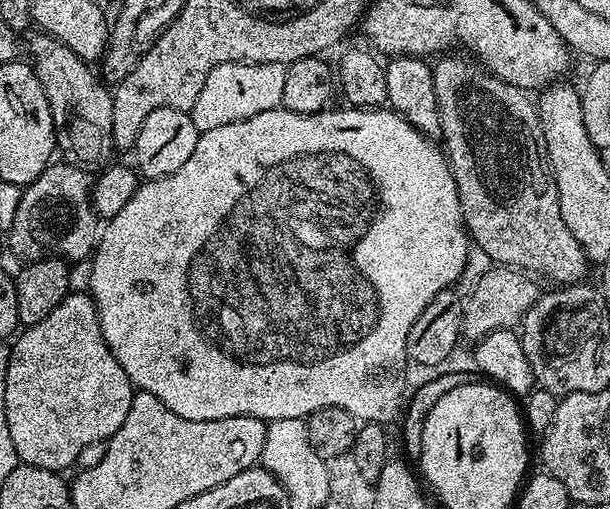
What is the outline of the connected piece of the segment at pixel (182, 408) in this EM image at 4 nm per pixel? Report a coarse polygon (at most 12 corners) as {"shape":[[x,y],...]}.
{"shape":[[389,107],[203,132],[88,293],[189,420],[399,415],[472,241]]}

